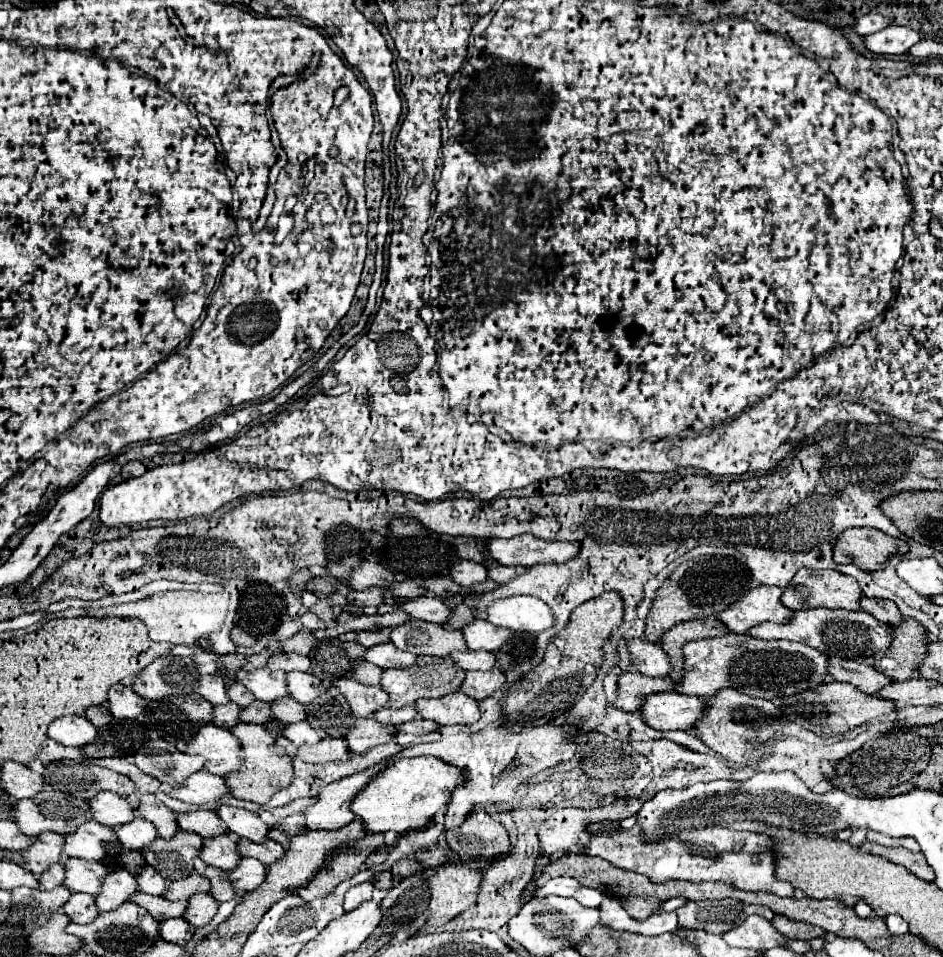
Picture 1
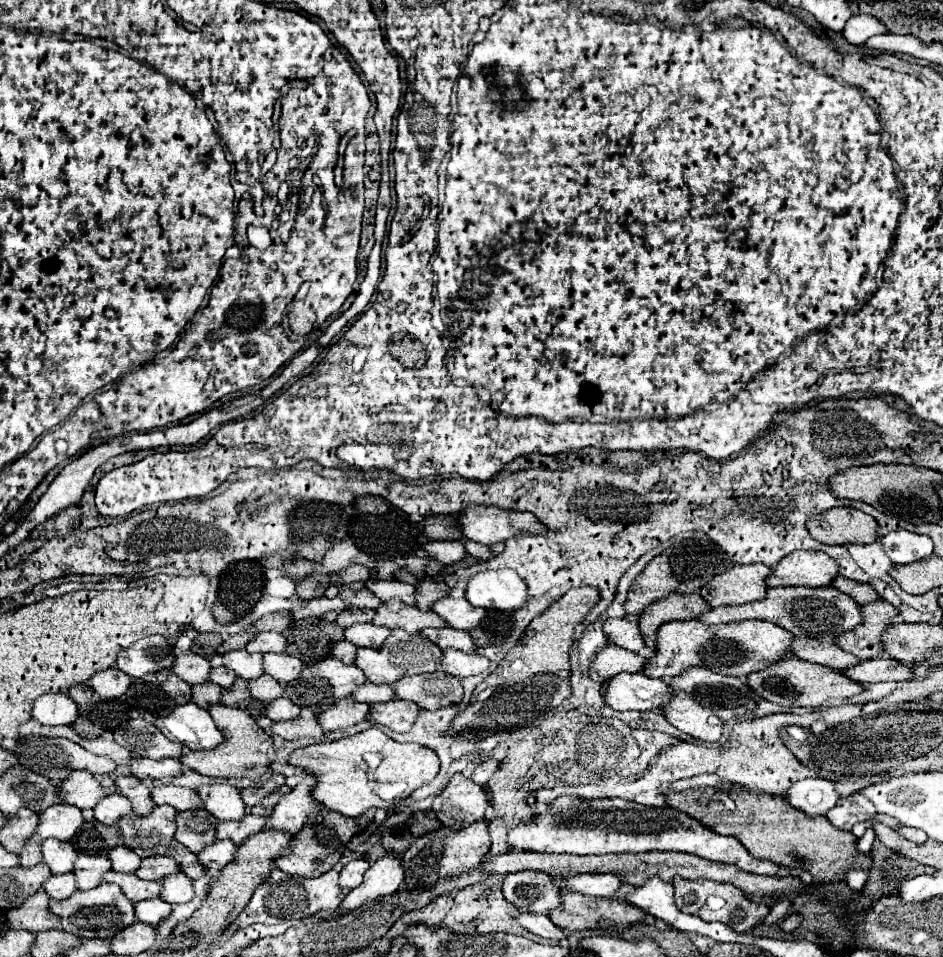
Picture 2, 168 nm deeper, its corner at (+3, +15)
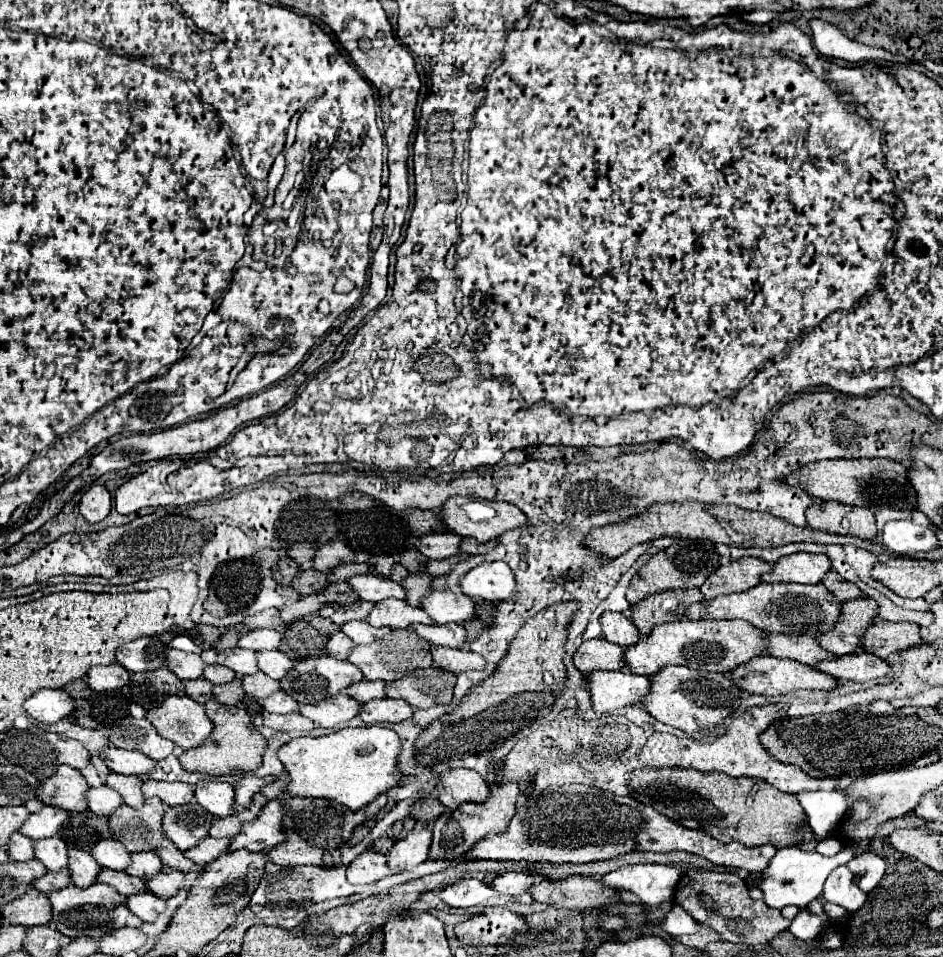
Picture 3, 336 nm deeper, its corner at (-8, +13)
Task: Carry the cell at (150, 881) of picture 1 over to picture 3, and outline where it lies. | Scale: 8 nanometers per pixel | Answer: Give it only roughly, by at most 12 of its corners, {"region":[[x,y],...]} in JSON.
{"region":[[99,840],[91,856],[105,868],[125,870],[131,854],[119,840]]}

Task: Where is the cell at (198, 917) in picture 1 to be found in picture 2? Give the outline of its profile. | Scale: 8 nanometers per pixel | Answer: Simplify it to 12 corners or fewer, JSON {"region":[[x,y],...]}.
{"region":[[186,874],[162,880],[162,900],[186,904],[194,898],[192,880]]}

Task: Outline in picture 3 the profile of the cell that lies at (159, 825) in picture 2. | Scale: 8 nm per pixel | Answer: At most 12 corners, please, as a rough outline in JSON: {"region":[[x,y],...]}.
{"region":[[147,798],[109,816],[111,834],[129,852],[155,850],[167,806]]}

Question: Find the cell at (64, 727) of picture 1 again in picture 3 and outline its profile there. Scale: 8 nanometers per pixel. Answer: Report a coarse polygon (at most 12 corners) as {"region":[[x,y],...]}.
{"region":[[43,688],[23,704],[41,724],[73,712],[65,690]]}

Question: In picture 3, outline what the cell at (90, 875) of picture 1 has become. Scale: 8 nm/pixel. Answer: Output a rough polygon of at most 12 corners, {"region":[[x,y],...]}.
{"region":[[61,838],[35,840],[35,858],[51,872],[67,866]]}

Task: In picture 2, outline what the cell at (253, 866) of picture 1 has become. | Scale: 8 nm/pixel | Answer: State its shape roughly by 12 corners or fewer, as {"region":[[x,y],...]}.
{"region":[[216,840],[206,846],[198,860],[214,876],[234,856],[232,840]]}

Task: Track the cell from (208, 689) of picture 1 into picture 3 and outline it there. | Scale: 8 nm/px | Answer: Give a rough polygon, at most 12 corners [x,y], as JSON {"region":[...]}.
{"region":[[167,648],[165,666],[181,680],[203,676],[199,654]]}

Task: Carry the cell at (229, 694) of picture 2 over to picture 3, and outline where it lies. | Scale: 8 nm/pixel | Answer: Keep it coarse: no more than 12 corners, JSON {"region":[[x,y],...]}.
{"region":[[241,680],[215,686],[213,696],[221,704],[237,706],[245,692]]}

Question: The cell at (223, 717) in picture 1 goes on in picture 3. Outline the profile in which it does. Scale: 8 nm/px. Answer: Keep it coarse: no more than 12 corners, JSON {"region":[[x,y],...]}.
{"region":[[205,678],[183,680],[185,692],[199,704],[213,698],[213,684]]}

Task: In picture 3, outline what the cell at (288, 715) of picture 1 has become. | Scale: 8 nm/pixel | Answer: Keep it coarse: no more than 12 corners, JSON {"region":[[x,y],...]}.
{"region":[[263,672],[243,676],[245,694],[257,700],[281,688]]}

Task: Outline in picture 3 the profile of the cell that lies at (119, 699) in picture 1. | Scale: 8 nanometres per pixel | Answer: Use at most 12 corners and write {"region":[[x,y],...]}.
{"region":[[119,664],[91,666],[87,684],[95,692],[119,690],[129,672]]}

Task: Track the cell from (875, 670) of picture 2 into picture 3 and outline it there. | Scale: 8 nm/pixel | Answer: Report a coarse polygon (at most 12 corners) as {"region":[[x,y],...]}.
{"region":[[855,652],[815,666],[833,678],[867,682],[891,672],[875,654]]}

